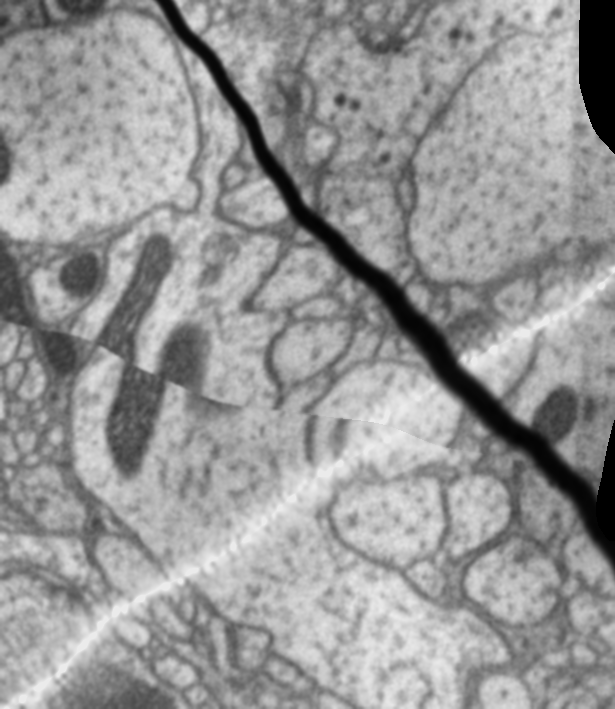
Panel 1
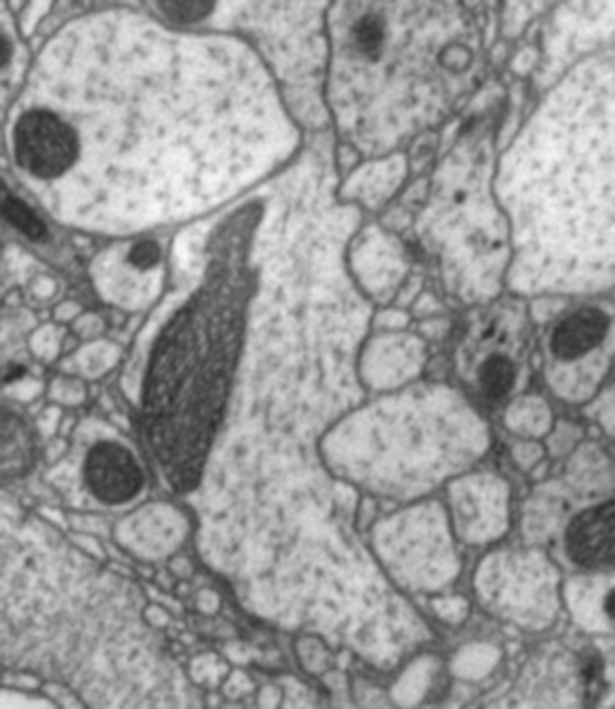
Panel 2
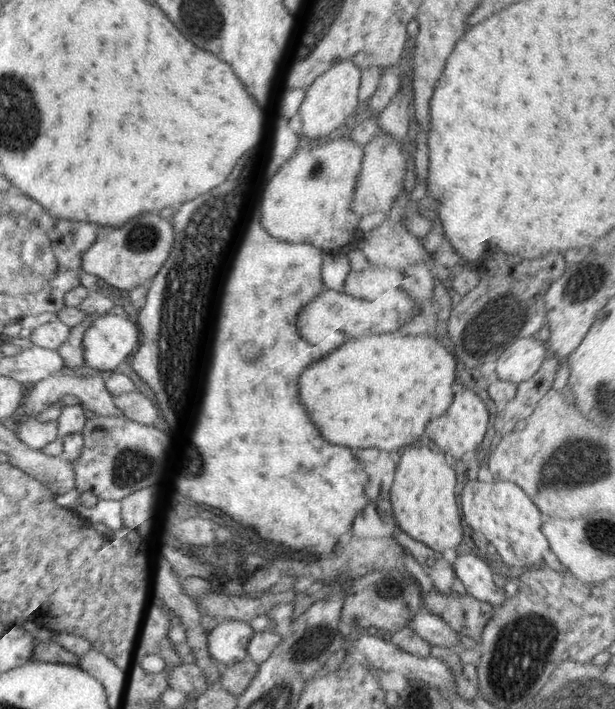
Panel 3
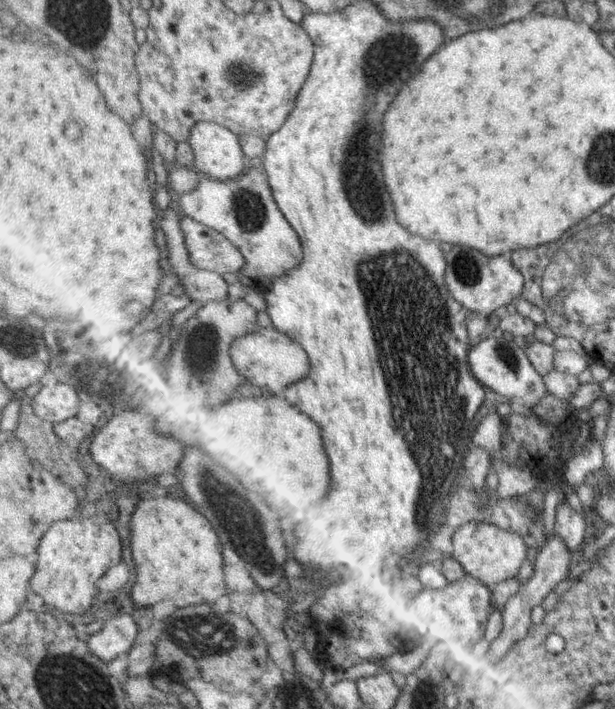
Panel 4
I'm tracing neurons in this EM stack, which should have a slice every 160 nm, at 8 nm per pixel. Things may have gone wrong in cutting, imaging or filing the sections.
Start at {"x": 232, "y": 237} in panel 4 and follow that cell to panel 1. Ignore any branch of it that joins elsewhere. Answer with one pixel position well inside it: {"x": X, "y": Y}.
{"x": 308, "y": 273}

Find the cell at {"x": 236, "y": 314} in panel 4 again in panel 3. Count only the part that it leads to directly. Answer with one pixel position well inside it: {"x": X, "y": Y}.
{"x": 382, "y": 286}

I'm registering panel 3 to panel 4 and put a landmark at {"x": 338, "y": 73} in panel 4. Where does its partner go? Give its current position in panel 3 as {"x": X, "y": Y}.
{"x": 270, "y": 35}

